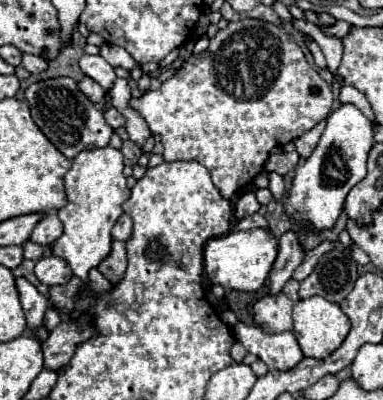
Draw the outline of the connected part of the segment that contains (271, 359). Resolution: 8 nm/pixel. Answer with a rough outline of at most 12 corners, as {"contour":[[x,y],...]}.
{"contour":[[239,321],[235,339],[269,369],[285,371],[303,359],[291,331],[267,333]]}

